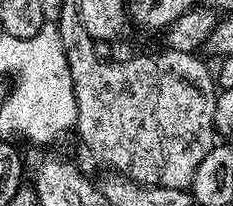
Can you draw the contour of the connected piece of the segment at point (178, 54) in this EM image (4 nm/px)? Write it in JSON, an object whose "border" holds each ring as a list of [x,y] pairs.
{"border":[[[58,18],[56,23],[63,44],[64,56],[71,69],[75,88],[76,133],[82,142],[103,162],[142,186],[187,189],[203,169],[208,152],[216,144],[213,113],[216,111],[216,78],[197,53],[160,49],[159,54],[138,54],[123,62],[105,62],[94,51],[96,42],[90,38],[81,18]]]}

